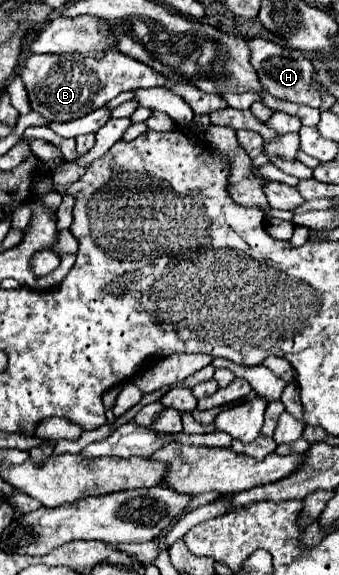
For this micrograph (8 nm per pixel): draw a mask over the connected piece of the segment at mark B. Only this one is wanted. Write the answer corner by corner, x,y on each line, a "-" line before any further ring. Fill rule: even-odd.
108,48
100,58
80,54
32,54
24,62
20,76
26,84
32,110
40,112
50,122
68,122
86,116
88,112
102,108
120,92
166,86
170,82
166,76
160,76
160,72
152,72
152,68
116,48

